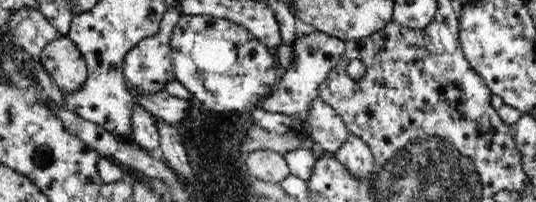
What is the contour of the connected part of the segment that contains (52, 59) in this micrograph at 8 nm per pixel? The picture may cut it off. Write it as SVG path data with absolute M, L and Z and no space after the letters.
M60 36L48 44L38 58L38 64L54 78L60 92L78 92L88 78L88 64L76 42Z

